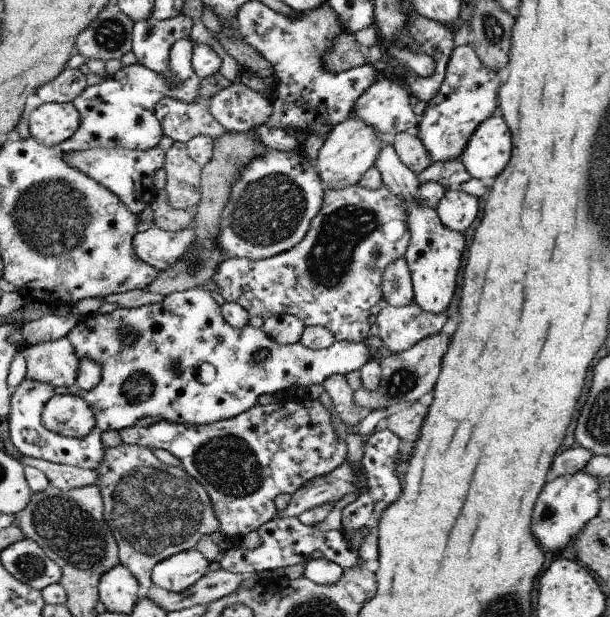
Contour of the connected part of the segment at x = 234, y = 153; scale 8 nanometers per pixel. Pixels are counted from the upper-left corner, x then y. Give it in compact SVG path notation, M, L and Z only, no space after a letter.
M255 127L248 131L230 131L229 134L223 134L223 136L213 139L213 156L202 167L200 176L201 200L197 205L195 218L193 218L194 224L191 226L195 232L195 242L189 246L187 254L183 258L179 258L171 268L158 272L155 280L145 288L146 291L169 296L174 292L203 287L211 281L213 274L217 272L218 266L223 261L219 244L217 244L219 222L221 222L221 212L223 212L225 204L229 202L231 186L239 180L243 168L246 168L253 158L263 156L268 150L253 130Z

